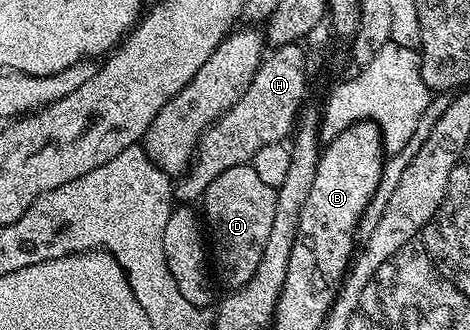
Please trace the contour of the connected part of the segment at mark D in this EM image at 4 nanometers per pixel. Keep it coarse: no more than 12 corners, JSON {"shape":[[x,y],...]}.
{"shape":[[253,164],[216,175],[200,202],[213,268],[252,279],[276,216]]}

